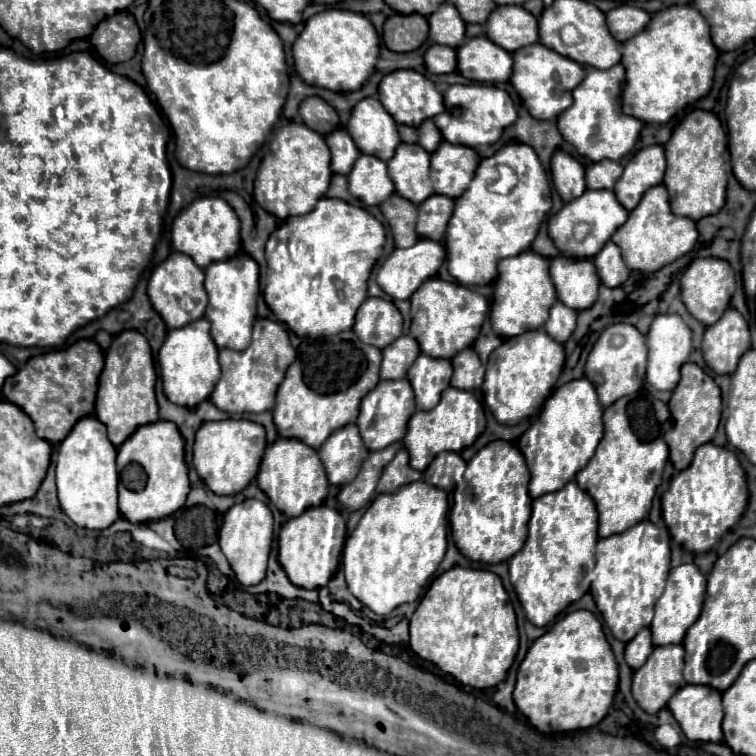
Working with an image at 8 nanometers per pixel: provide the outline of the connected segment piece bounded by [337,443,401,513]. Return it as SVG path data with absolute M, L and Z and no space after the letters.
M393 443L391 447L385 447L383 451L369 453L369 457L363 461L363 467L361 467L359 475L351 483L341 487L341 491L337 495L337 501L341 503L341 507L347 513L357 511L357 509L361 509L363 505L369 503L369 499L375 493L375 487L377 487L377 481L381 477L383 467L395 457L395 453L399 449L401 449L401 443Z

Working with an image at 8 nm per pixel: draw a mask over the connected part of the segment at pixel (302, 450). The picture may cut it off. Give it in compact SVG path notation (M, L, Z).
M279 437L273 445L267 447L263 463L259 467L257 485L271 499L271 503L287 517L301 515L303 511L307 511L307 507L323 505L329 491L327 475L323 471L323 463L317 451L307 447L305 443L299 443L299 439L283 437Z

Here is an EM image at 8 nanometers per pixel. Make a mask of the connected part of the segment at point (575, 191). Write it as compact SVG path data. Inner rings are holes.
M555 151L553 159L551 159L551 175L553 175L553 185L565 203L583 195L585 169L569 153Z

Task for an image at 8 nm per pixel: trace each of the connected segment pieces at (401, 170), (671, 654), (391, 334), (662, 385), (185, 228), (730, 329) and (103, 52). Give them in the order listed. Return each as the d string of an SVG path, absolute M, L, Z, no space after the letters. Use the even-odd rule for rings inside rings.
M401 143L393 159L387 161L389 175L395 183L397 195L419 205L423 199L433 195L433 185L429 179L429 153L417 143Z
M683 645L655 647L647 663L633 673L633 699L649 715L661 711L671 695L685 685L683 655Z
M369 297L363 301L353 325L359 341L377 349L383 349L391 345L397 337L401 337L401 329L403 317L399 309L391 301L377 297Z
M657 315L647 333L647 381L659 391L673 391L679 383L679 369L691 355L691 331L679 315Z
M203 197L191 203L191 207L183 209L171 229L172 247L179 253L189 255L201 269L205 269L209 263L219 259L233 257L241 243L239 243L239 217L235 211L221 199L221 197Z
M727 309L715 325L707 327L701 343L703 359L717 375L731 375L749 347L747 321L735 309Z
M131 13L107 17L91 35L91 45L107 63L129 61L141 41L141 31Z

